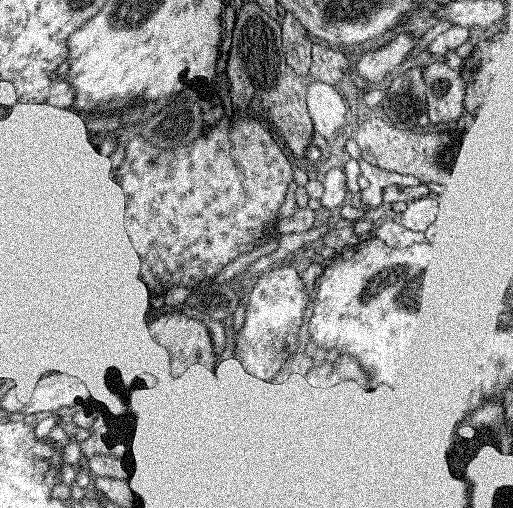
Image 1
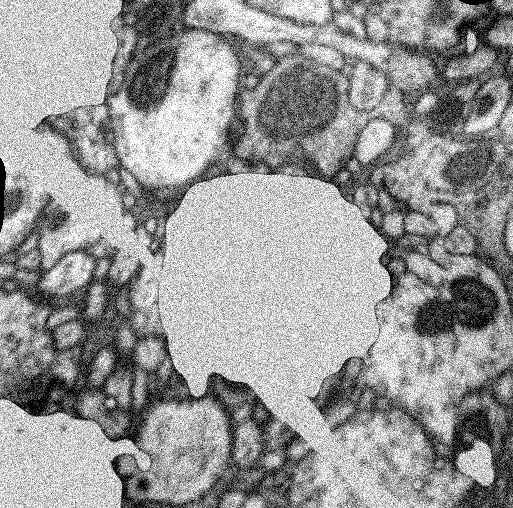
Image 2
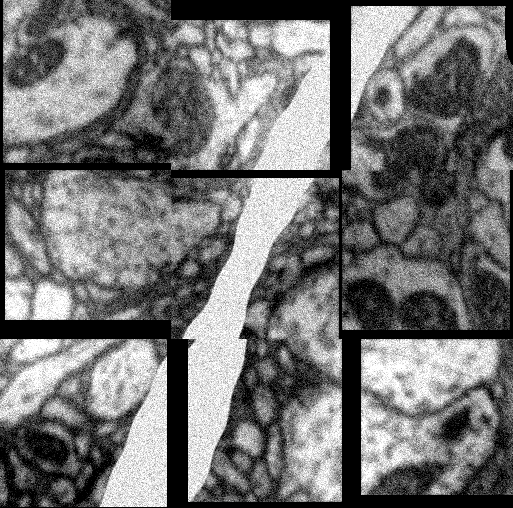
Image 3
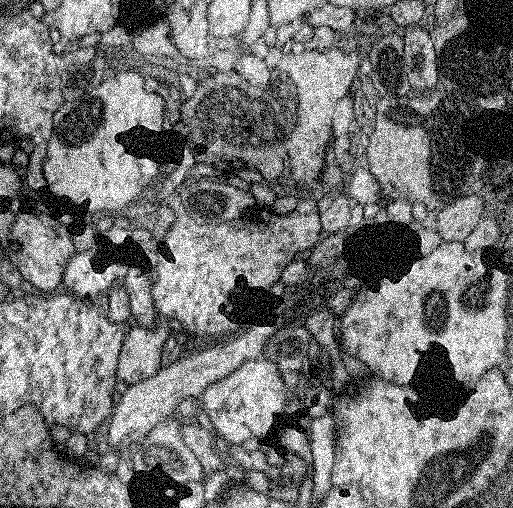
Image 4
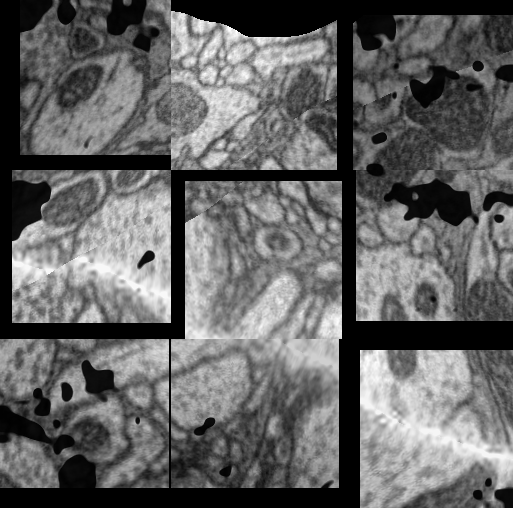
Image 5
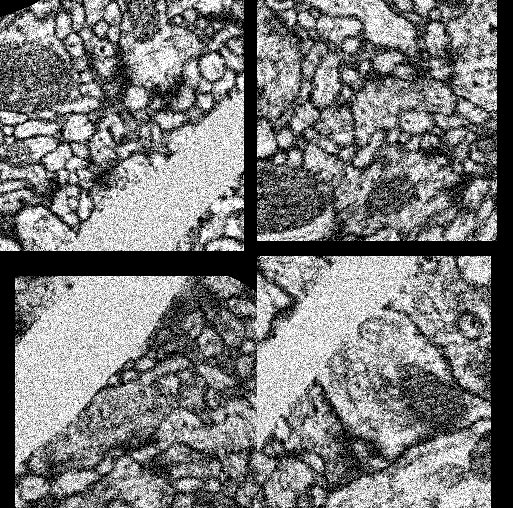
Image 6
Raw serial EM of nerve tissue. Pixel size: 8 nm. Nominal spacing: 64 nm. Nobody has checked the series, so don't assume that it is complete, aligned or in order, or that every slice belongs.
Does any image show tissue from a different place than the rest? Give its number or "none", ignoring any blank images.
6

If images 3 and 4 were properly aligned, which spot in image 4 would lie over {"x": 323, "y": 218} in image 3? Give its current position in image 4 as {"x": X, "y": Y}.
{"x": 389, "y": 215}

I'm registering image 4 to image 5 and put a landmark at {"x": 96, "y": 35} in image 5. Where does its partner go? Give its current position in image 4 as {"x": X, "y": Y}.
{"x": 87, "y": 70}

